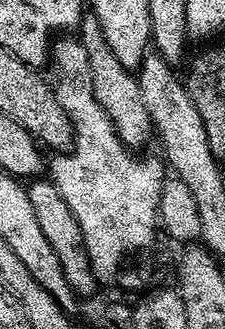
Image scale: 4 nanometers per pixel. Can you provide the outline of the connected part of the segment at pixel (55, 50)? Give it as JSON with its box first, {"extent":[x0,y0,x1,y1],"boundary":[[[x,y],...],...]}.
{"extent":[49,35,165,289],"boundary":[[[71,35],[60,36],[58,38],[58,40],[56,40],[54,42],[54,44],[52,44],[49,57],[50,57],[50,60],[53,62],[53,65],[54,65],[54,61],[55,61],[55,81],[54,81],[54,77],[53,77],[53,88],[55,90],[55,98],[57,100],[59,100],[59,102],[61,103],[61,107],[65,107],[65,111],[69,115],[69,119],[71,120],[71,122],[73,122],[73,124],[75,124],[75,143],[74,143],[74,145],[71,146],[69,151],[56,152],[54,154],[54,156],[52,156],[52,157],[55,157],[55,158],[52,159],[52,161],[51,161],[51,158],[50,158],[50,161],[49,161],[49,177],[50,177],[50,180],[54,181],[55,186],[57,187],[57,191],[61,191],[61,199],[65,199],[65,203],[69,203],[69,211],[73,211],[73,219],[77,219],[77,223],[81,227],[81,235],[85,239],[85,251],[89,251],[89,261],[91,263],[91,266],[93,267],[93,271],[95,272],[96,282],[103,284],[103,281],[104,281],[105,284],[116,285],[116,287],[119,288],[119,289],[139,289],[139,288],[142,287],[143,284],[146,283],[147,280],[150,279],[151,269],[153,270],[153,253],[152,253],[151,248],[152,248],[152,246],[154,246],[156,244],[156,241],[157,241],[157,236],[155,237],[155,229],[156,229],[156,233],[157,233],[157,226],[159,225],[159,204],[161,203],[161,191],[163,190],[163,182],[165,180],[165,174],[163,174],[163,169],[164,169],[164,173],[165,173],[164,162],[162,160],[160,160],[160,158],[158,156],[156,156],[157,158],[155,158],[155,157],[139,157],[139,156],[143,156],[143,155],[136,155],[134,152],[132,152],[132,150],[128,149],[127,146],[123,144],[122,139],[120,139],[119,136],[117,135],[117,131],[115,130],[115,128],[113,127],[113,123],[109,119],[109,115],[101,107],[101,103],[97,103],[97,99],[93,95],[93,83],[91,82],[91,72],[89,71],[89,55],[85,55],[85,47],[83,46],[83,44],[81,44],[74,36],[71,36]]]}

